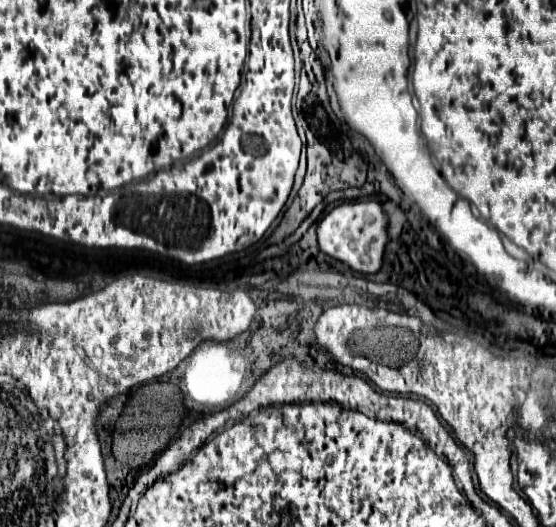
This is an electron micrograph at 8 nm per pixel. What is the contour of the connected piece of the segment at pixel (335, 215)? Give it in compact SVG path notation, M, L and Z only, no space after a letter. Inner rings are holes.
M374 199L346 201L322 217L316 235L322 253L350 265L358 273L372 275L382 267L384 249L388 243L388 217L382 205Z

